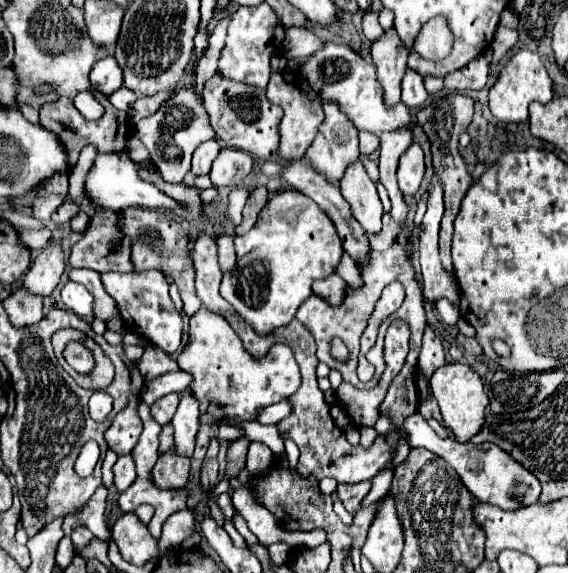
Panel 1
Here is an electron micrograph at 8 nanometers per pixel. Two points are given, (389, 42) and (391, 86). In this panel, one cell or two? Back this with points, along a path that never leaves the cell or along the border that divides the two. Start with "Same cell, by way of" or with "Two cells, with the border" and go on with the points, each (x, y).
Same cell, by way of (390, 77)

